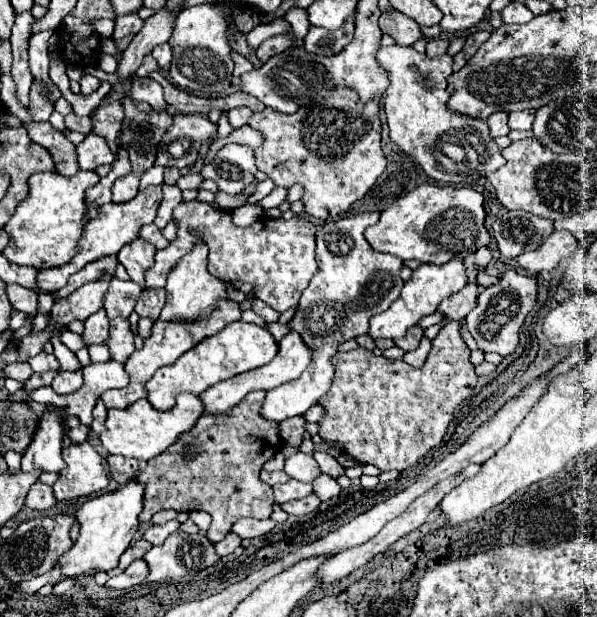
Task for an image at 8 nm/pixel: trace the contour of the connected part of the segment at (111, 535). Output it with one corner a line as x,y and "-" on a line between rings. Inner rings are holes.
129,481
127,485
119,487
113,493
103,493
97,499
85,501
77,509
77,523
79,523
79,537
73,541
69,553
63,553
57,561
65,579
75,579
79,575
87,575
89,571
111,571
117,567
119,557
131,545
137,527
139,527
139,513
143,509
143,485
137,481

